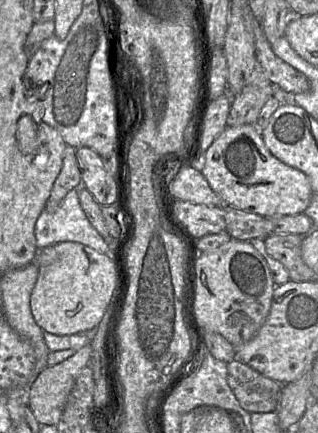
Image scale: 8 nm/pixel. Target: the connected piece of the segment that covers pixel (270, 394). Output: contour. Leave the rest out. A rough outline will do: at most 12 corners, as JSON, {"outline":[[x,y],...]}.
{"outline":[[234,359],[227,383],[248,413],[277,412],[282,385]]}

